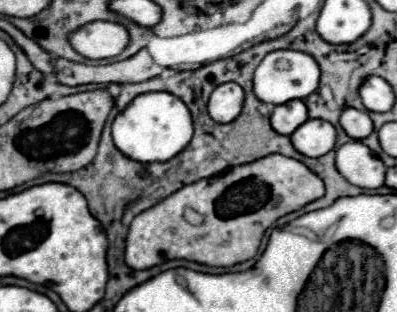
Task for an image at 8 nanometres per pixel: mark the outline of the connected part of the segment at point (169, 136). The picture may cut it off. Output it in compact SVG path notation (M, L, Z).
M147 92L147 94L139 94L121 114L117 114L111 132L115 146L127 158L147 164L167 162L191 142L193 120L189 108L177 96L169 92Z

